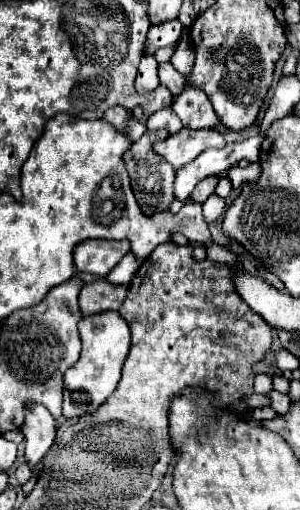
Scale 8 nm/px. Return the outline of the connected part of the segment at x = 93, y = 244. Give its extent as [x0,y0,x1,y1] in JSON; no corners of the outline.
[73,240,129,276]

